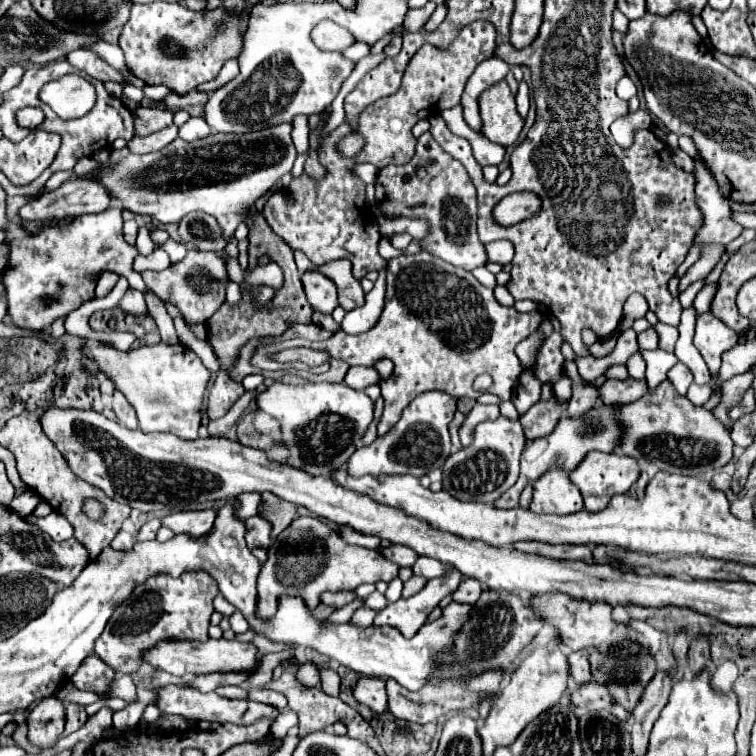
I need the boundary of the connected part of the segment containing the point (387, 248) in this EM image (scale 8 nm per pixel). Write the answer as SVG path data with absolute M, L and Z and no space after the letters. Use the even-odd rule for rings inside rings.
M381 239L381 243L379 243L379 253L381 253L381 257L385 257L387 261L389 259L393 259L393 257L399 257L401 255L401 251L399 249L395 249L393 245L391 245L391 241L389 239Z

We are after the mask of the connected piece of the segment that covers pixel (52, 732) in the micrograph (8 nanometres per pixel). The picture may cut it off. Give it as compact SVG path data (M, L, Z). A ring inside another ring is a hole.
M47 697L41 701L29 715L27 715L27 727L29 727L29 741L37 745L39 749L55 747L59 735L65 727L65 707L57 697Z

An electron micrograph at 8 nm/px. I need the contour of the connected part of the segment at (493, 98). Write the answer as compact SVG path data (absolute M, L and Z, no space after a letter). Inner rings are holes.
M501 81L479 97L479 115L481 115L481 133L489 141L509 147L519 139L519 133L525 125L525 119L517 113L515 97L507 85Z

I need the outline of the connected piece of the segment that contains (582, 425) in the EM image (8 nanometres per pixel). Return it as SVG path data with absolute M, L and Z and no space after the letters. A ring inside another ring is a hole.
M615 407L601 409L601 411L591 409L585 417L577 417L577 419L561 417L559 425L555 427L555 431L551 435L541 437L537 441L527 441L523 457L521 457L521 477L519 477L519 481L509 491L505 491L493 505L495 507L505 507L505 509L517 507L519 495L521 495L525 483L535 481L537 477L541 477L541 473L551 469L555 463L559 463L567 471L573 471L589 451L607 451L607 453L611 453L611 451L617 449L619 437L621 437L621 433L619 433L619 423L615 419Z

